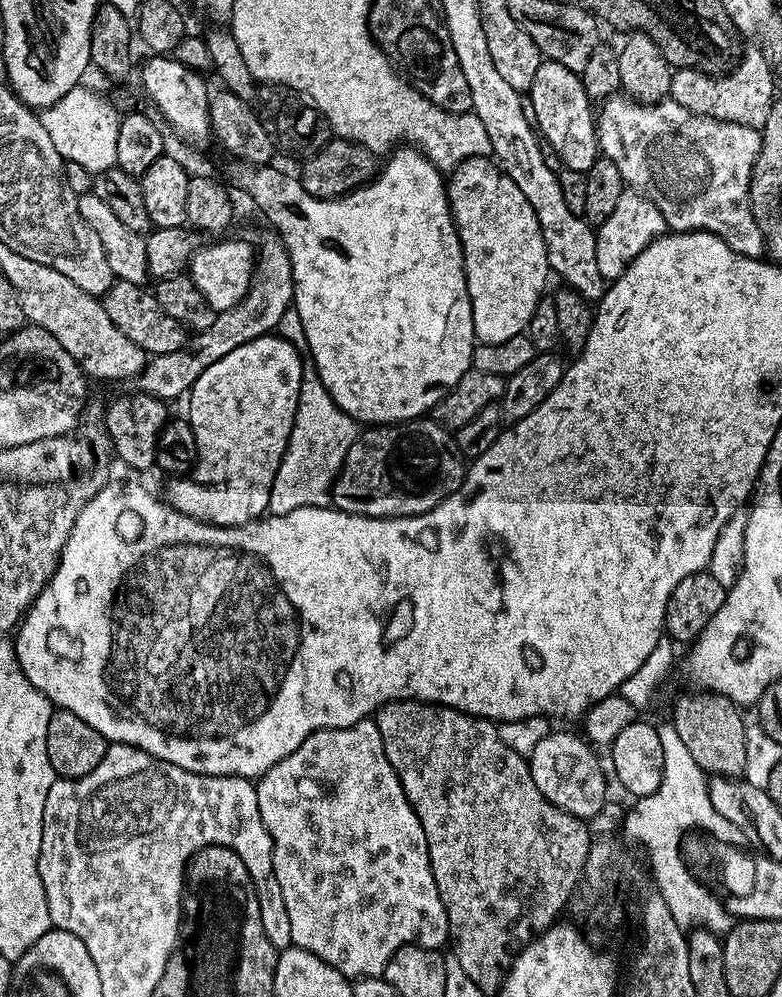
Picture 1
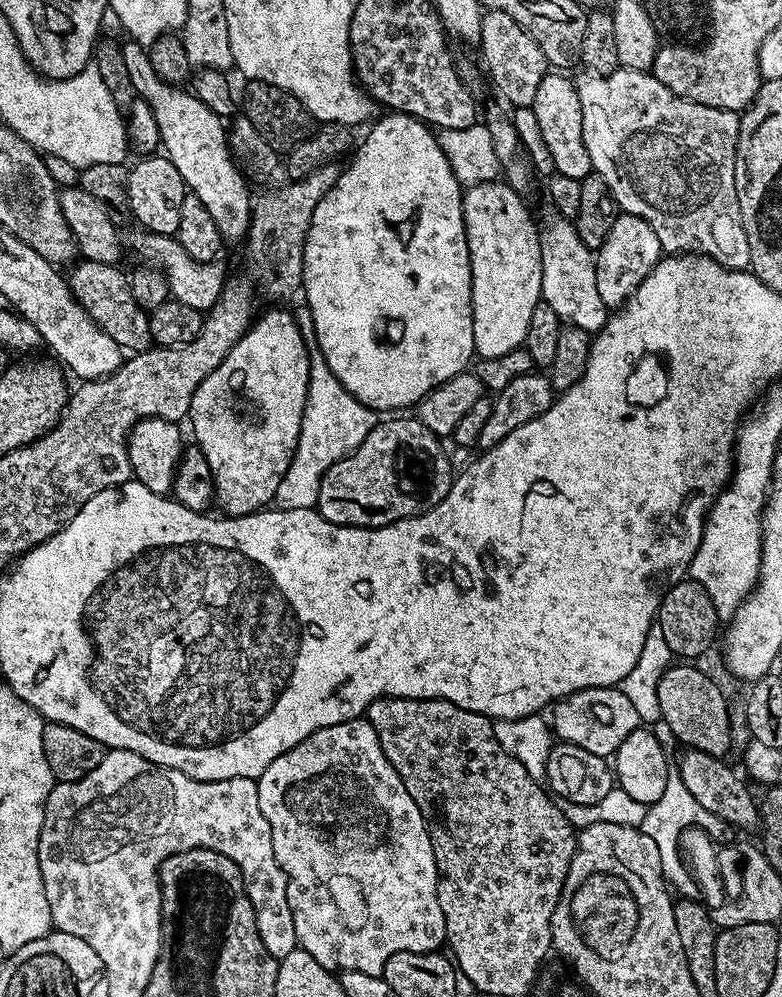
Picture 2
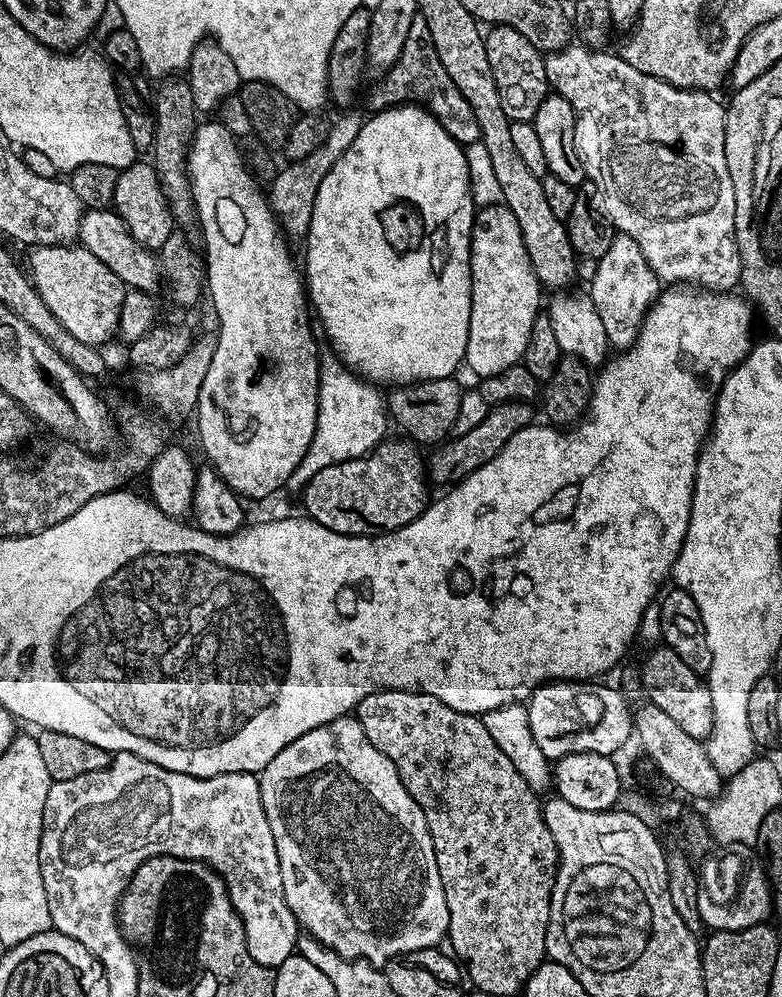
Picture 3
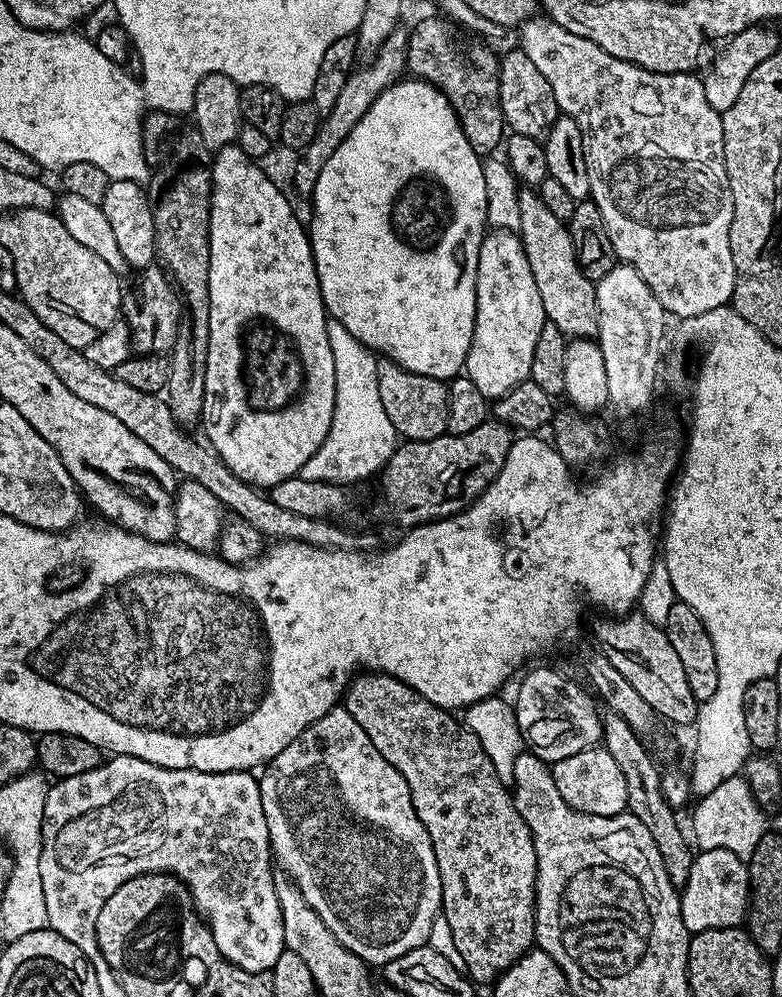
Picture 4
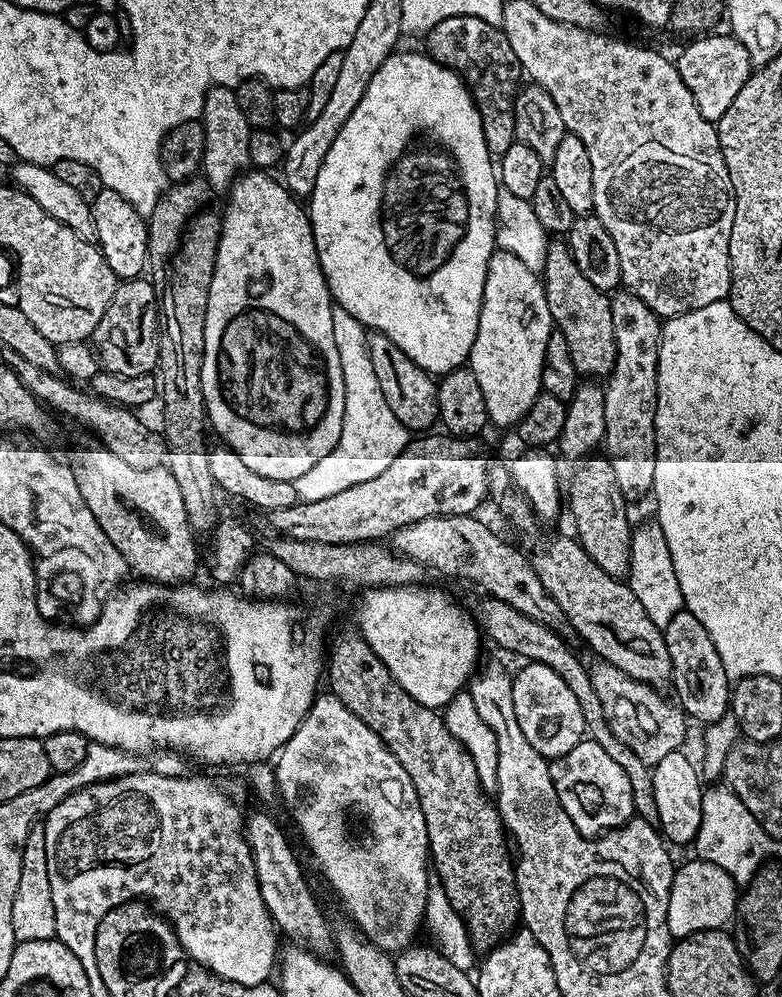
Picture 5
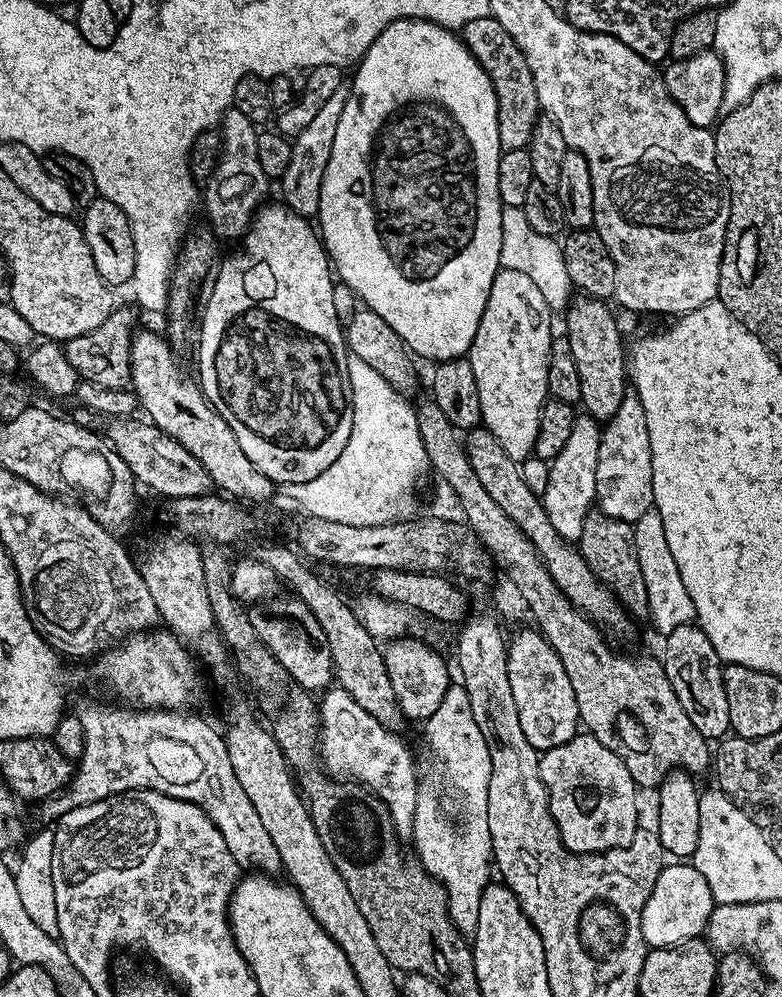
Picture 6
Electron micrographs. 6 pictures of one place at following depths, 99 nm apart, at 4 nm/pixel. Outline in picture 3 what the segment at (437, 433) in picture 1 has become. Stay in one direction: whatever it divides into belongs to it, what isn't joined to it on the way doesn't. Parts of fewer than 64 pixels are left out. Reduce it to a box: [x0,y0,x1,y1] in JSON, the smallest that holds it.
[302,438,430,536]

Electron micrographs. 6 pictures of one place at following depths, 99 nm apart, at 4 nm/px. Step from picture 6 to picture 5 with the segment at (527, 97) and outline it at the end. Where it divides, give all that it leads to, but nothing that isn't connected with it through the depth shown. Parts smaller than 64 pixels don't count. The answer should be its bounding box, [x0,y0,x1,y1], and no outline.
[426,16,522,157]

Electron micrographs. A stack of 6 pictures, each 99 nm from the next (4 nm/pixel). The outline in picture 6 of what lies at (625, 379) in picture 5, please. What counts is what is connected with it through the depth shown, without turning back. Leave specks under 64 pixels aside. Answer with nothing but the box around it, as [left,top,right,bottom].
[595,394,654,525]

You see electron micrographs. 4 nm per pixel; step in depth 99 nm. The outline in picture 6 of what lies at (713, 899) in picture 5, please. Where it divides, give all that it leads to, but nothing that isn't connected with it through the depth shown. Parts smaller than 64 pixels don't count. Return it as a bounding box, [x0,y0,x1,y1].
[642,862,714,949]

